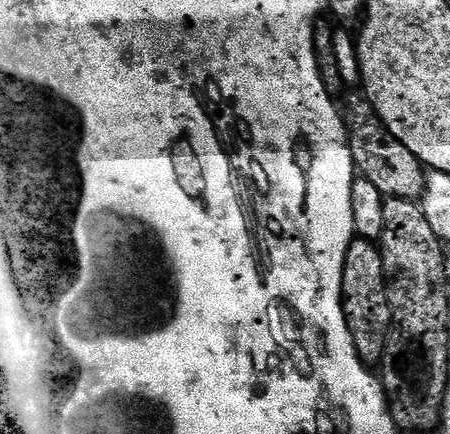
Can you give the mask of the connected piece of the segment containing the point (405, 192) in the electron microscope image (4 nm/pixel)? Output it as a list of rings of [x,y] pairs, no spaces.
[[[358,98],[343,108],[345,130],[349,133],[349,149],[353,167],[368,179],[385,198],[416,201],[425,188],[426,169],[417,161],[415,154],[395,139],[383,126],[376,112],[364,98]]]

